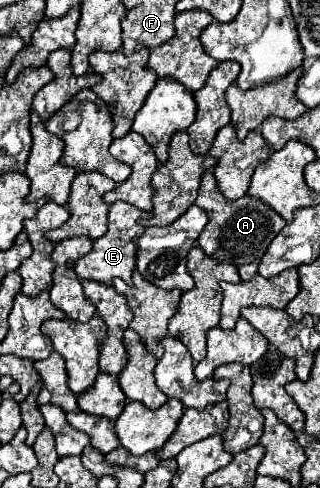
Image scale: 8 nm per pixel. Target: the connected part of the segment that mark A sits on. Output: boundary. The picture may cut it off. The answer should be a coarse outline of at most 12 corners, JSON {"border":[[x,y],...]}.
{"border":[[211,170],[195,200],[197,244],[235,266],[259,262],[287,224],[259,198],[227,200]]}

